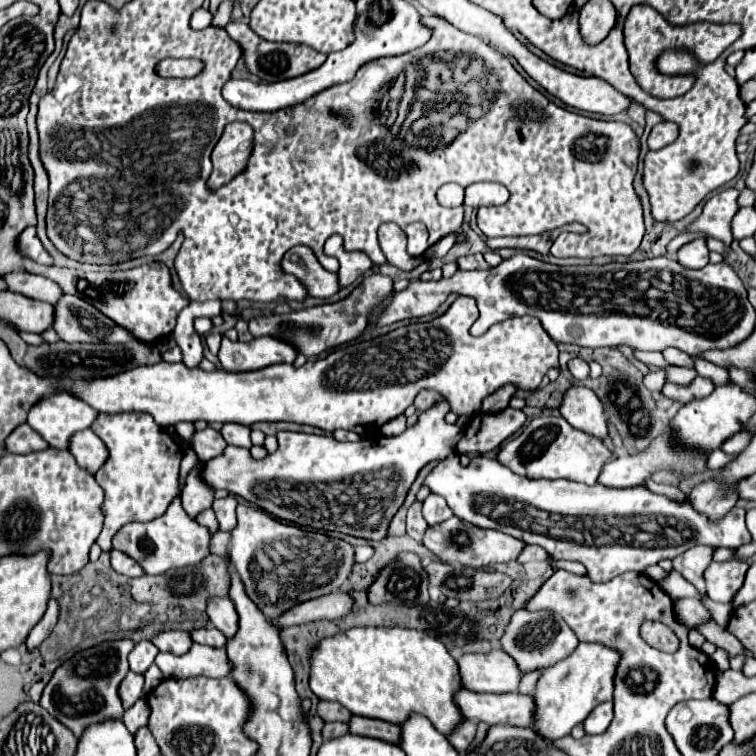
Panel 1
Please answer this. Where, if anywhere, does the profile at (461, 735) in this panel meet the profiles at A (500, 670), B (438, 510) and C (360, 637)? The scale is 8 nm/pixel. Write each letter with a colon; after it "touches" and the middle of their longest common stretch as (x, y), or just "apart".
A: apart
B: apart
C: touches (455, 727)

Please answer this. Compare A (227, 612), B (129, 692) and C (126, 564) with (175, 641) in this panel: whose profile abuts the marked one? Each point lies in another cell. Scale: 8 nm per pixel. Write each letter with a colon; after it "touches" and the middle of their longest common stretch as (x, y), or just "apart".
A: apart
B: apart
C: apart

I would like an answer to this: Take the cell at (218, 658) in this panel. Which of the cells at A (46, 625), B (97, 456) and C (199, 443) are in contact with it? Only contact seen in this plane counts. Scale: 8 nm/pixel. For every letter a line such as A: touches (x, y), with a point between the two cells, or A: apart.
A: apart
B: apart
C: apart

